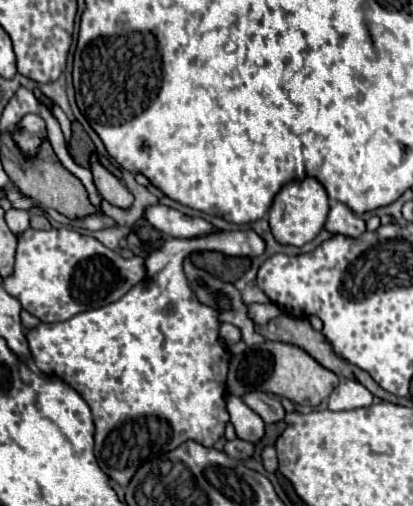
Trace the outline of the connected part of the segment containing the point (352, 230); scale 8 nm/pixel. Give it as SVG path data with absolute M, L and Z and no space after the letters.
M336 202L330 208L328 220L326 220L326 230L332 234L358 238L366 230L366 222L358 214L354 214L346 204Z

